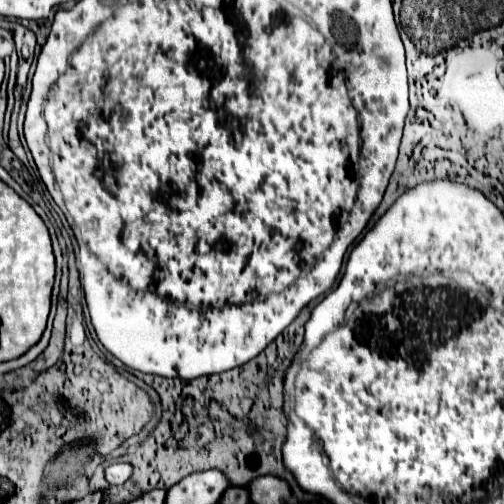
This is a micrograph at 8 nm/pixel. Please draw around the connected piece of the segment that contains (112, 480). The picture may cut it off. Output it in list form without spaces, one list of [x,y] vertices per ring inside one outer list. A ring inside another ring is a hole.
[[[114,463],[106,469],[106,481],[110,485],[122,485],[128,481],[132,475],[132,465],[130,463]]]

